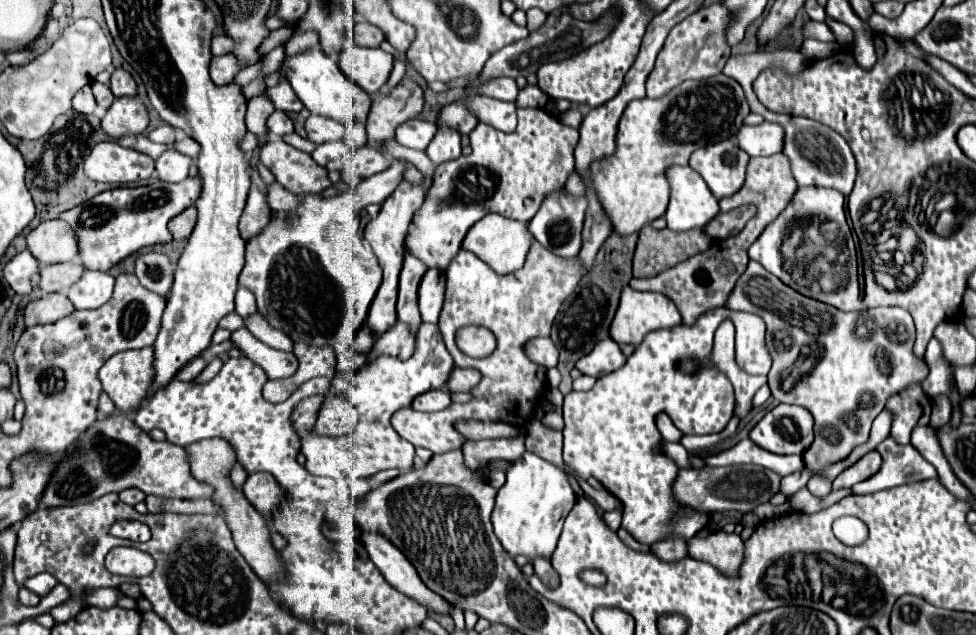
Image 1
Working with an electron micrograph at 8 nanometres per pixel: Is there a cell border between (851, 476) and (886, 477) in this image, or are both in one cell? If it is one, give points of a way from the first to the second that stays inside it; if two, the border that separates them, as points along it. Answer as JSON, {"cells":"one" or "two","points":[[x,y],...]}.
{"cells":"two","points":[[851,488],[854,485],[857,485],[858,483],[870,479],[870,477],[878,473],[878,471],[881,469],[883,459],[879,449]]}

